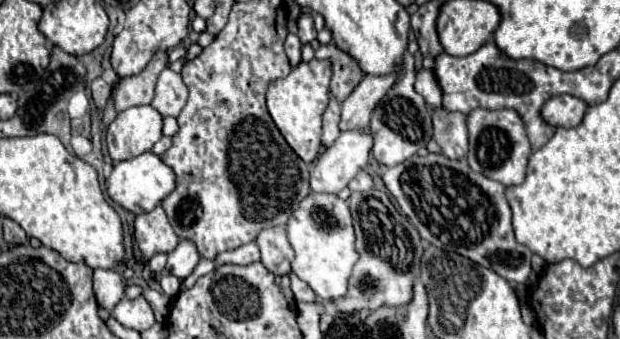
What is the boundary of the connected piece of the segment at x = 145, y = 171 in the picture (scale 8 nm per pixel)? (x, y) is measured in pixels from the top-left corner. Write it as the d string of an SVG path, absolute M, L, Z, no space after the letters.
M143 152L131 160L117 162L111 176L107 178L107 194L113 202L133 212L135 216L151 212L165 196L169 196L175 188L175 172L153 152Z

